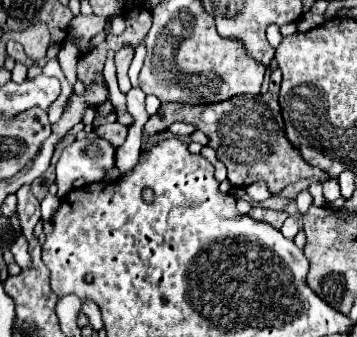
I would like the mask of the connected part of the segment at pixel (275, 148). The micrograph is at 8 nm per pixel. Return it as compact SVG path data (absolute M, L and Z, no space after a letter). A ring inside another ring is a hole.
M278 68L272 70L272 74L276 76L270 78L270 90L266 94L258 94L258 96L240 94L230 100L216 102L216 104L204 104L204 106L178 104L178 102L162 104L158 112L150 116L144 130L148 134L156 130L168 130L168 126L174 122L186 122L186 124L196 126L198 130L204 130L204 134L210 140L210 148L216 150L218 160L228 168L228 182L236 188L250 186L262 180L266 182L272 194L278 194L288 184L294 184L302 178L314 176L320 182L328 180L330 176L324 170L310 166L302 158L298 148L284 134L284 118L282 118L280 104L278 104L278 90L280 90L282 74Z

